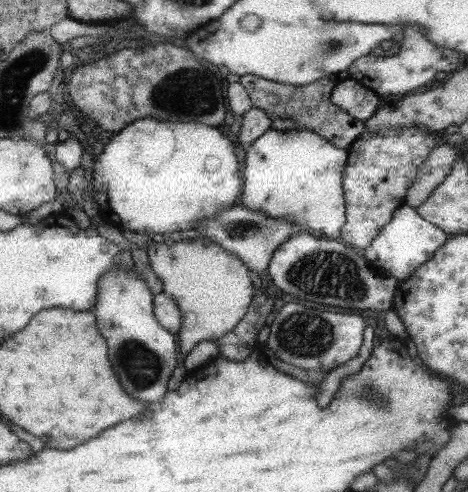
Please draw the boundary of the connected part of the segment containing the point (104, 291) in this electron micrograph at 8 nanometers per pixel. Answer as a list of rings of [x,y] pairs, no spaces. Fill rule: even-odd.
[[[117,266],[115,270],[109,270],[107,274],[103,274],[103,278],[99,278],[98,297],[93,304],[95,318],[98,319],[98,331],[106,339],[111,366],[115,366],[115,374],[119,376],[123,391],[127,392],[131,399],[143,403],[159,402],[163,399],[163,396],[167,394],[167,380],[177,366],[175,338],[173,338],[173,333],[157,322],[154,314],[154,297],[149,291],[143,279],[135,276],[134,270],[125,272]]]

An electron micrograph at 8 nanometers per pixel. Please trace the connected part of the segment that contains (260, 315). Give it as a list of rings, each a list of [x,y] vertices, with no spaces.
[[[256,290],[250,309],[242,321],[230,333],[215,341],[219,356],[233,362],[243,362],[257,346],[257,334],[273,310],[273,300],[263,294],[263,290]]]

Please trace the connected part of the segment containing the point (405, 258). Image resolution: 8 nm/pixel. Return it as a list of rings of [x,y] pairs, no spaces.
[[[400,206],[394,213],[391,222],[382,226],[380,233],[367,248],[361,250],[365,254],[369,266],[375,270],[383,270],[383,276],[395,276],[395,280],[403,282],[411,276],[419,264],[431,258],[431,254],[447,242],[447,233],[434,223],[427,222],[417,213],[414,207]]]

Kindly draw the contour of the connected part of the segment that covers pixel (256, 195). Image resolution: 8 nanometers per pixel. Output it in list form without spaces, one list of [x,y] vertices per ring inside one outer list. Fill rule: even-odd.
[[[297,127],[278,131],[267,129],[245,150],[242,206],[260,210],[271,218],[284,218],[297,226],[317,230],[325,238],[339,240],[345,224],[342,170],[346,149],[335,147],[313,130]]]

